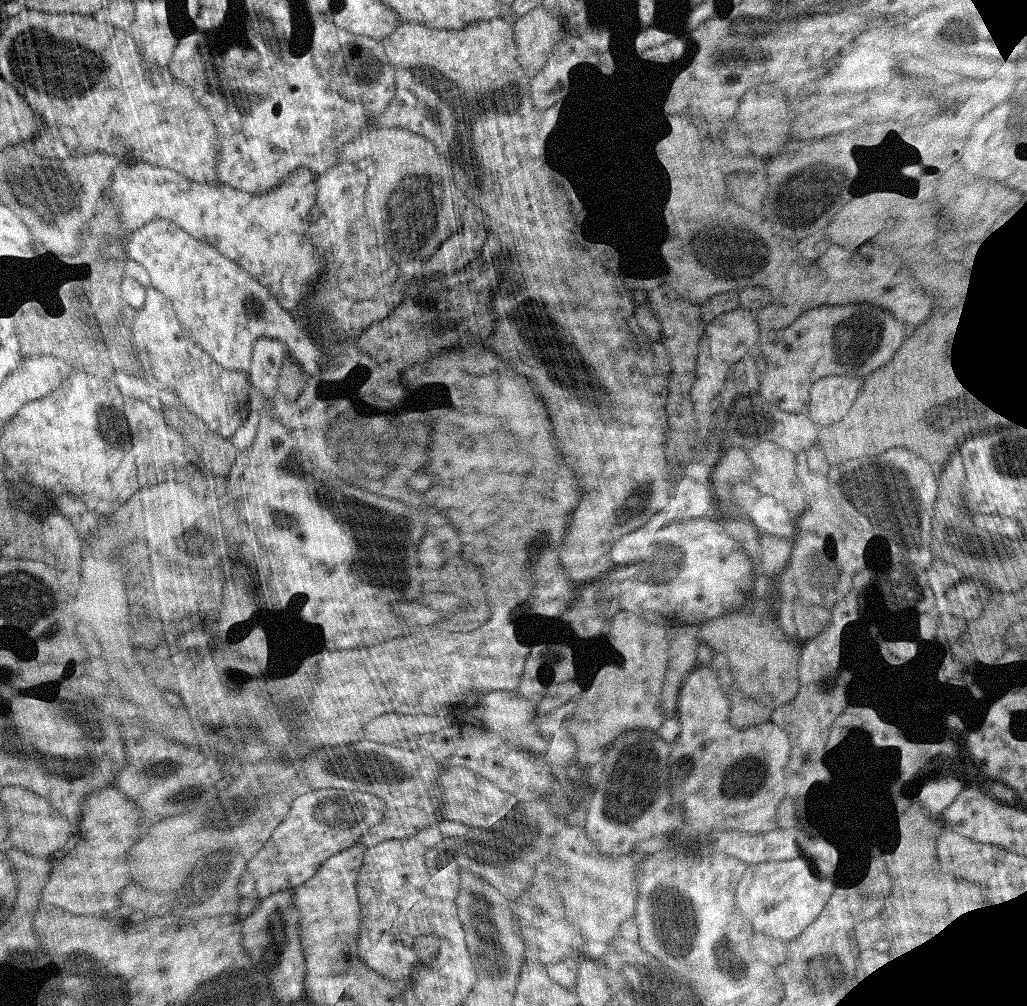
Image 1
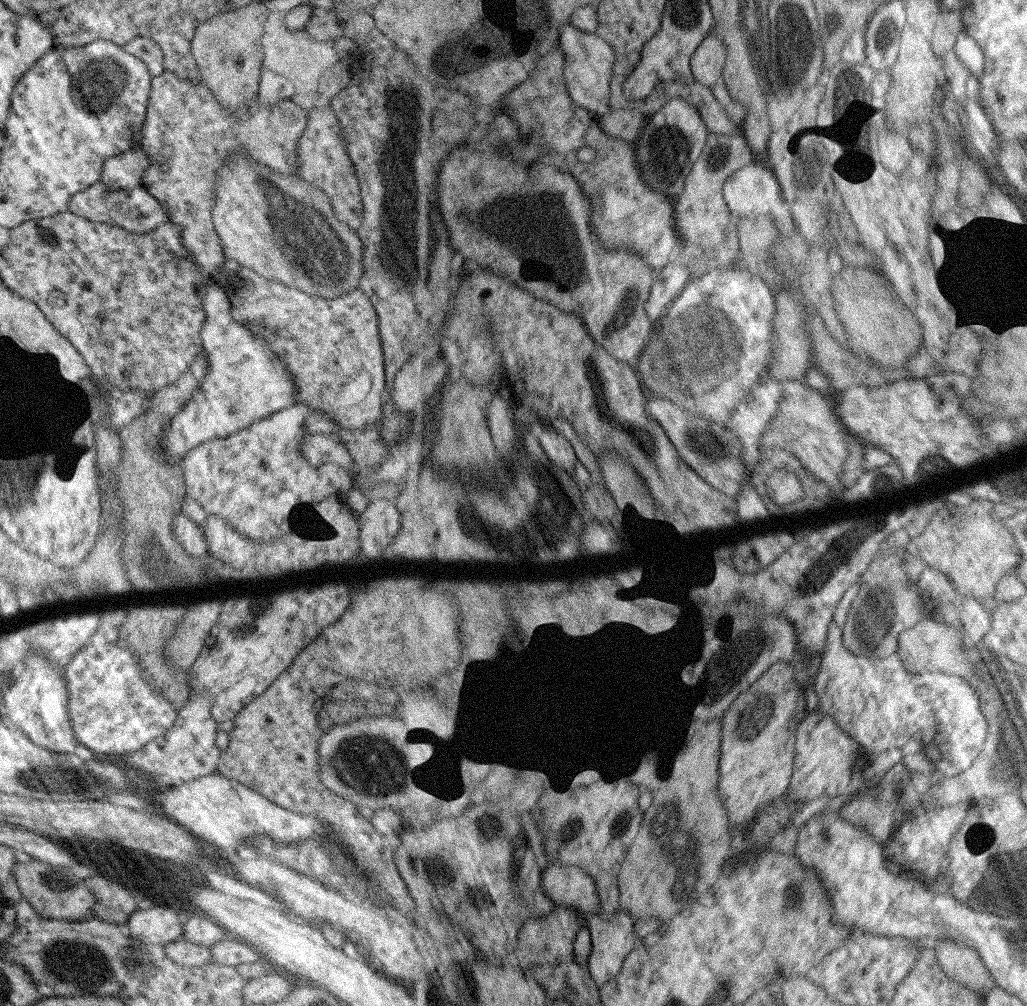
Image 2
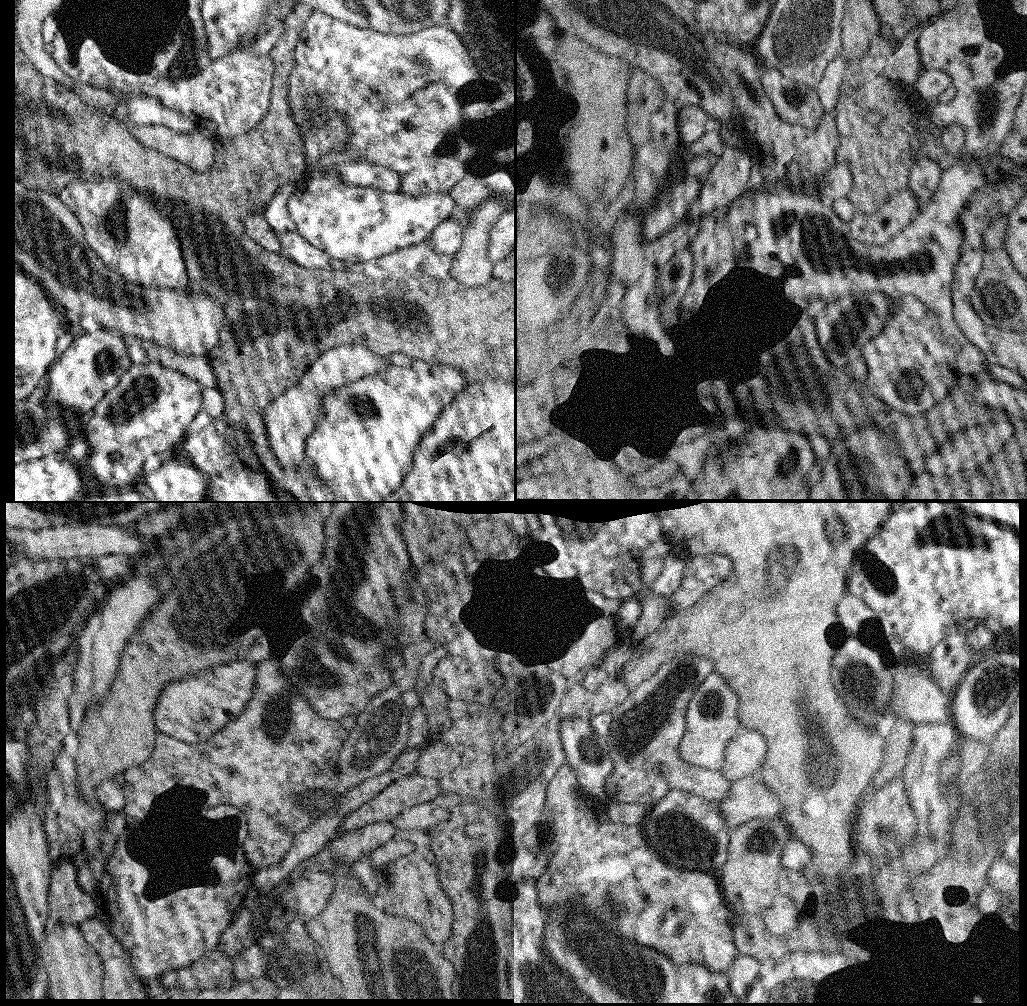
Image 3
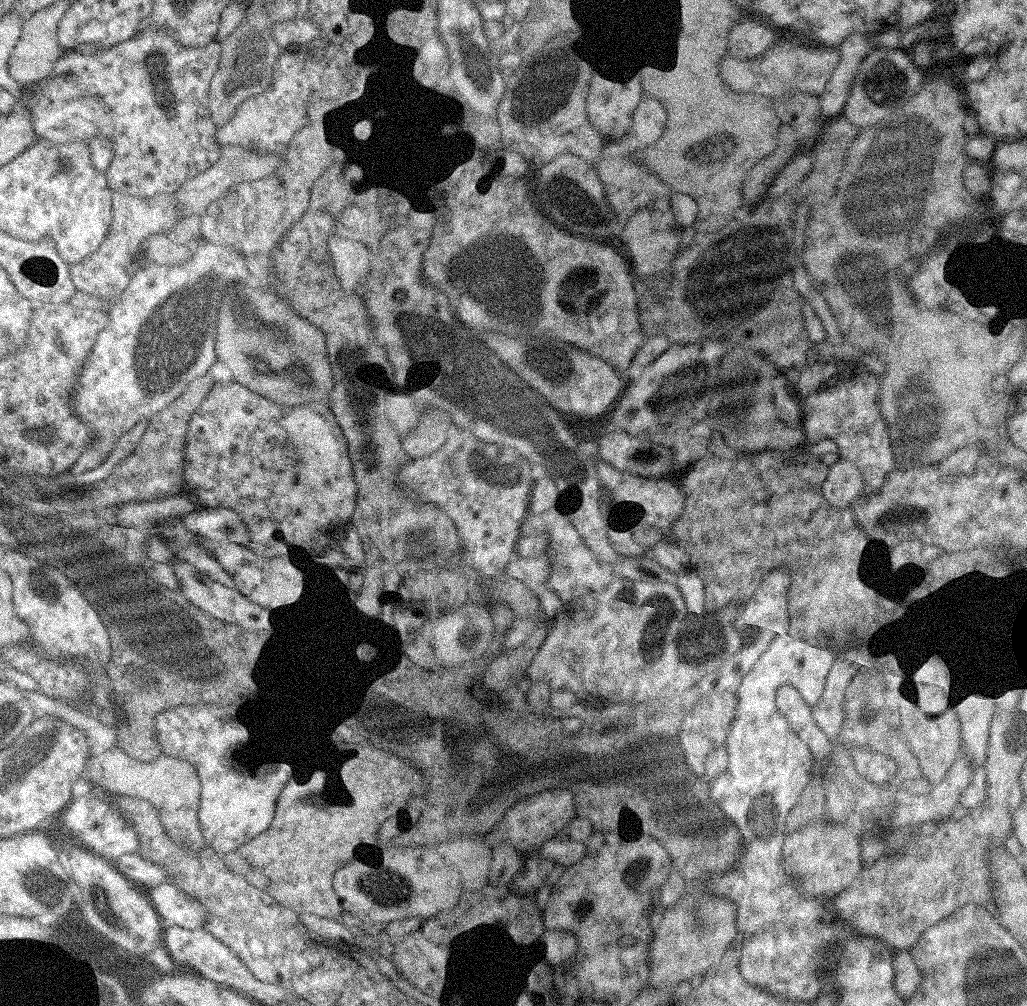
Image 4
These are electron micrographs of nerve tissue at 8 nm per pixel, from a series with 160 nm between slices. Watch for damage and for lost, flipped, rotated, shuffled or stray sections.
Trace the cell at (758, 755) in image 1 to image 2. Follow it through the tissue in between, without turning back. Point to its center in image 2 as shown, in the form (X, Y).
(926, 431)

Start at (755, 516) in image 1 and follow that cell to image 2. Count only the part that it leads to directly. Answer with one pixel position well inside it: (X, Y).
(752, 190)

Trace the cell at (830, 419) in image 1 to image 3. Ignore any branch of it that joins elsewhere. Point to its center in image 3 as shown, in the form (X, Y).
(746, 752)

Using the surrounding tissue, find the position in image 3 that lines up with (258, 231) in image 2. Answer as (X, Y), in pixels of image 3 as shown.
(363, 975)

